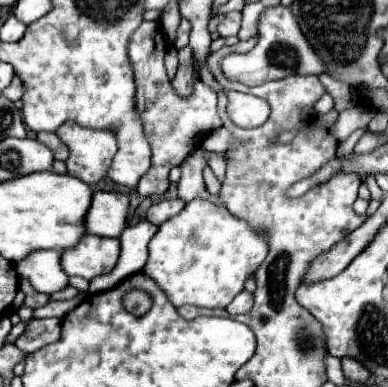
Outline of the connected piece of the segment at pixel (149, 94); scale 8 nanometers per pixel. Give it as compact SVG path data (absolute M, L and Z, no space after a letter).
M144 21L144 24L134 32L128 54L134 66L136 76L136 106L142 114L146 136L152 148L150 170L142 176L137 185L138 196L152 196L164 194L168 190L168 172L200 146L200 142L216 128L222 126L218 110L216 110L216 92L206 86L204 82L196 80L194 92L186 98L178 96L166 76L164 68L164 54L167 43L156 21Z

